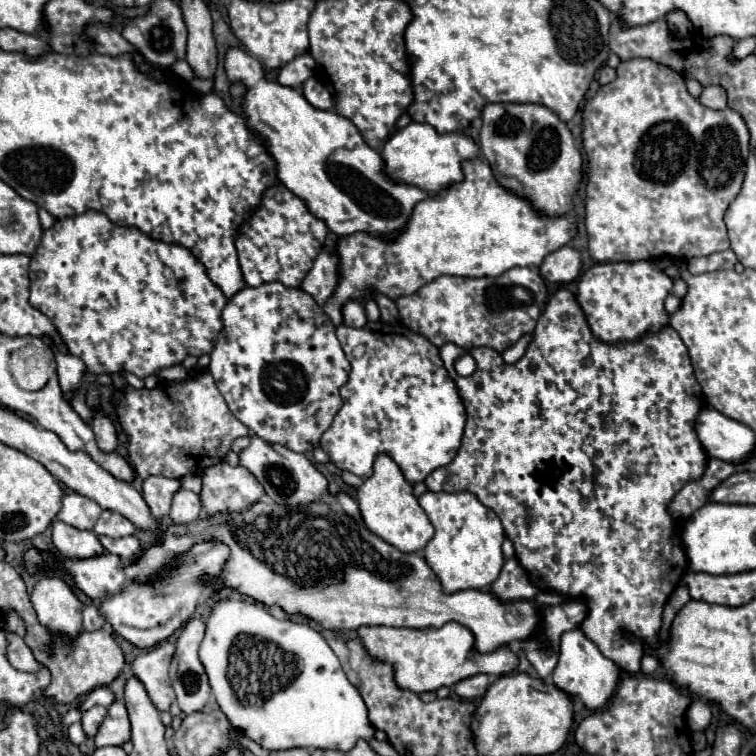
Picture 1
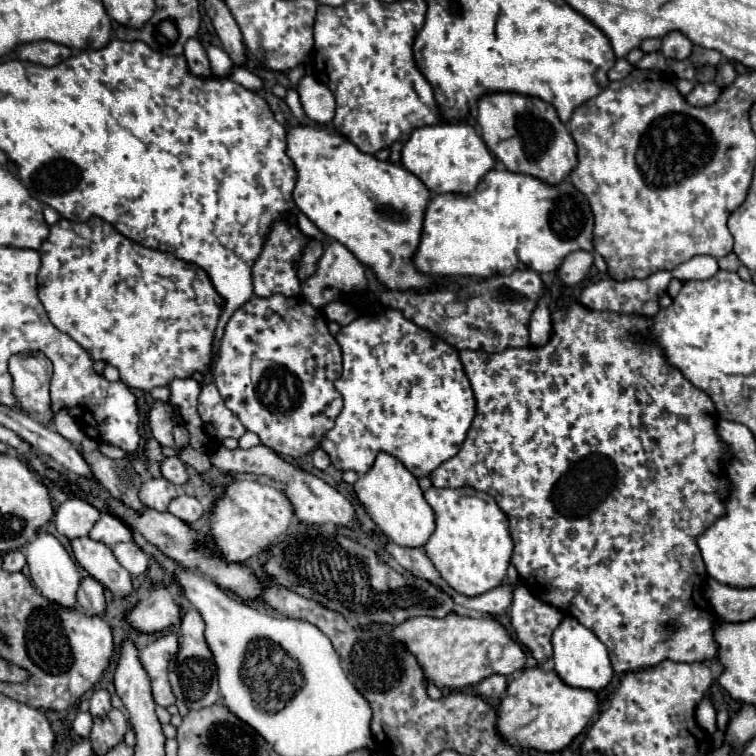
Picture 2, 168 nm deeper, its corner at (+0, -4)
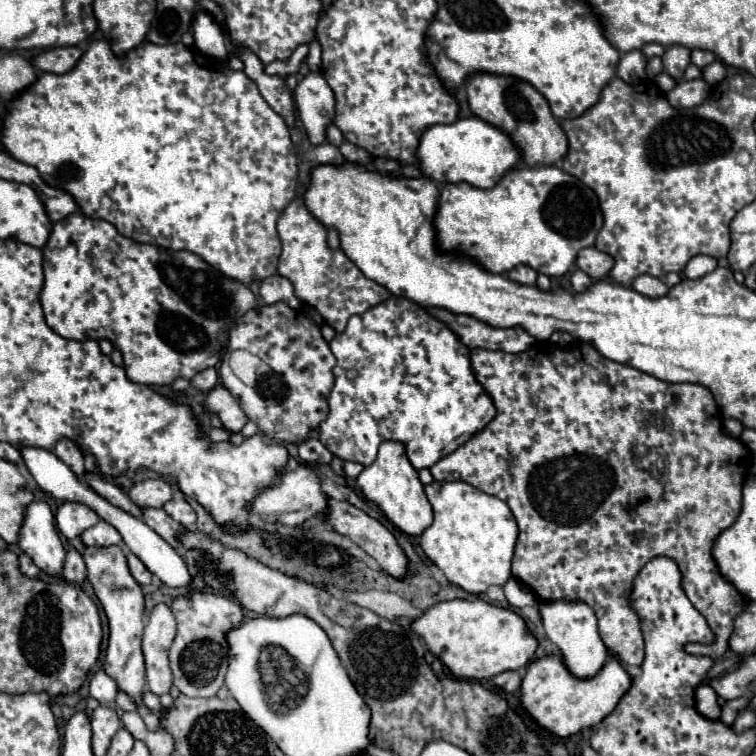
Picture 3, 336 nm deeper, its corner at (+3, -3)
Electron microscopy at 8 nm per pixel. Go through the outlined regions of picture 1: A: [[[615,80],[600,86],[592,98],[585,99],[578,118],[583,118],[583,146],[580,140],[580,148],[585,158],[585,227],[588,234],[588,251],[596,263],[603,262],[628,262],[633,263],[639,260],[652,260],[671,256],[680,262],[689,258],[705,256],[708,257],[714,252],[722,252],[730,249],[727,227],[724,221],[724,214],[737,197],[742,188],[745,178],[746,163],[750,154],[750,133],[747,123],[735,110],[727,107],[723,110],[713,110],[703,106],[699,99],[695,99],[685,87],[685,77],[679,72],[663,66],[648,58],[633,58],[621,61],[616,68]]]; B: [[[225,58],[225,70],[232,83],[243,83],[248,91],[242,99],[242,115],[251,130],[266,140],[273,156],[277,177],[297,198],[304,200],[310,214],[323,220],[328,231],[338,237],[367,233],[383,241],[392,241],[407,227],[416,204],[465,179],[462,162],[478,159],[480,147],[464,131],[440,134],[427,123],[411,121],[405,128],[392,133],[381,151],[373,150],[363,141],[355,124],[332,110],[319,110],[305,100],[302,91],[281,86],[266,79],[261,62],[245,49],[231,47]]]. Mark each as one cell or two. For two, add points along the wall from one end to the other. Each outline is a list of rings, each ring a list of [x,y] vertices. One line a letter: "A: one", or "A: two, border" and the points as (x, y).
A: one
B: two, border (381, 151), (385, 172), (393, 180), (417, 185), (428, 194)

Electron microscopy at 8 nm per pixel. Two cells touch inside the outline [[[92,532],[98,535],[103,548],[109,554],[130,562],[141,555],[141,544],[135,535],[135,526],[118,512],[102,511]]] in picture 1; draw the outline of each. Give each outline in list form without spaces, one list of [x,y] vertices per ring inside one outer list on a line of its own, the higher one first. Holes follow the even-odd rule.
[[[105,510],[102,511],[92,532],[95,532],[98,536],[117,539],[134,535],[136,528],[127,518],[121,516],[118,512]]]
[[[135,534],[117,539],[107,536],[98,536],[98,538],[106,552],[119,556],[120,559],[134,562],[141,555],[140,540]]]

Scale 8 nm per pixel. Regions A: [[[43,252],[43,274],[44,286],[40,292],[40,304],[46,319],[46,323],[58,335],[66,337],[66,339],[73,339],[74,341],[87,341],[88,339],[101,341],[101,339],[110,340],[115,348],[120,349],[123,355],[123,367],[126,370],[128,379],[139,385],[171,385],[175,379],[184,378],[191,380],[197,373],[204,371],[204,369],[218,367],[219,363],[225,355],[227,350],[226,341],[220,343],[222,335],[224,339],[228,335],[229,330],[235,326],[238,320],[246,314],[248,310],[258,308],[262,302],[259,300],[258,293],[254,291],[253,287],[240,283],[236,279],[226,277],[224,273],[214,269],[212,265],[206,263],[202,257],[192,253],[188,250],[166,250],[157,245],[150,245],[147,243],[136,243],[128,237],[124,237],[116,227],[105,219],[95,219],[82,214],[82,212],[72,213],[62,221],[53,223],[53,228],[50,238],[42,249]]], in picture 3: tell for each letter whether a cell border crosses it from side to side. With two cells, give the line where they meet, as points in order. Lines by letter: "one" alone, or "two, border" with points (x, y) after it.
A: one

